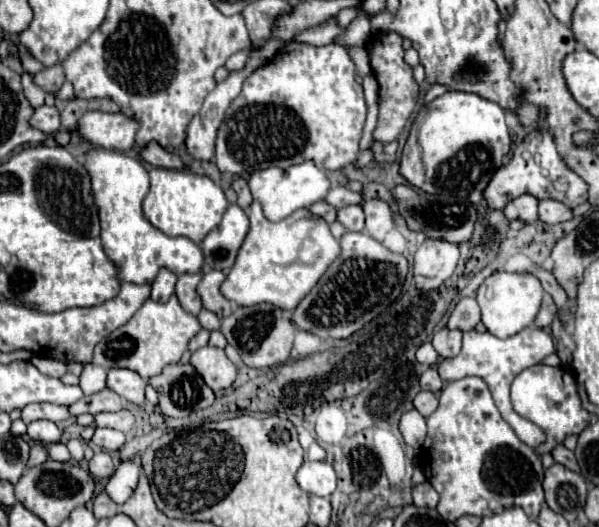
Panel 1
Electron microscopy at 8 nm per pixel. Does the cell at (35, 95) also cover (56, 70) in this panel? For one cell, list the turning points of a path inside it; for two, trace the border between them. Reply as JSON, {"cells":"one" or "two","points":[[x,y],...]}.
{"cells":"two","points":[[33,76],[34,83],[36,83],[36,85],[39,85],[42,89],[44,89],[44,91],[47,94]]}

